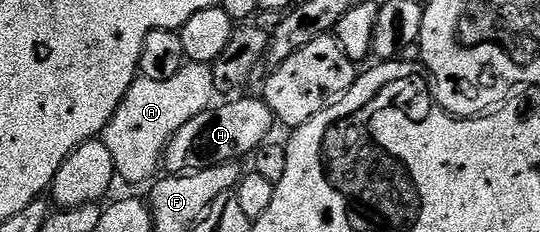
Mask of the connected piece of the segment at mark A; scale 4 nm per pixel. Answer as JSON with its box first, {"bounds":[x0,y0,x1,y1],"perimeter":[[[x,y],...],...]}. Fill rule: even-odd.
{"bounds":[102,63,216,182],"perimeter":[[[185,63],[178,75],[165,81],[137,76],[102,134],[106,151],[114,155],[117,178],[121,182],[151,182],[157,176],[156,168],[161,168],[162,154],[172,137],[182,126],[190,123],[194,115],[209,108],[213,104],[212,97],[216,96],[211,65]]]}

